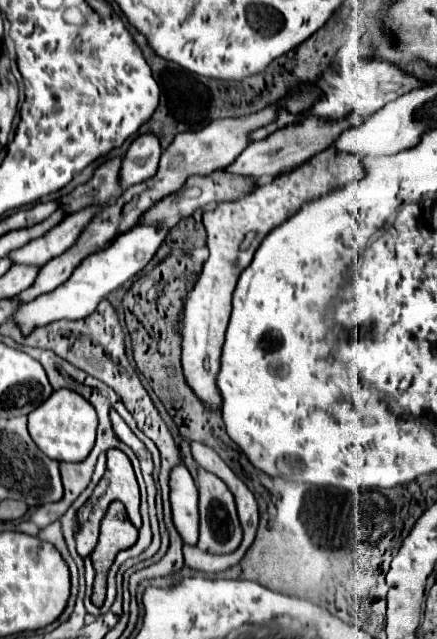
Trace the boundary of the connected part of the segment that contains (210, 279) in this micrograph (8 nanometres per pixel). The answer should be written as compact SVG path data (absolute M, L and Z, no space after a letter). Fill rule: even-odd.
M327 148L293 172L281 174L265 186L257 186L257 190L253 190L251 194L235 202L217 204L213 210L203 212L209 258L203 264L199 280L185 302L181 366L187 386L209 406L209 410L221 408L221 394L217 394L217 370L221 368L221 346L231 314L231 296L239 274L251 264L257 246L271 228L285 222L303 204L315 200L317 196L325 196L331 190L341 188L353 180L359 180L361 176L365 176L365 166L357 156L339 154Z

